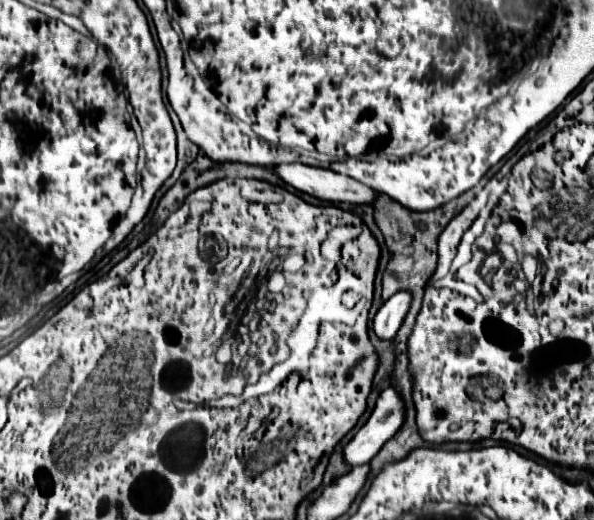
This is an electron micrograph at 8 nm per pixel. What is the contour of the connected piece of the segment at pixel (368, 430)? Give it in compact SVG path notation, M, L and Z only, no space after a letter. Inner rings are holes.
M387 388L379 394L377 404L363 428L349 440L343 448L343 460L349 466L369 464L371 458L381 450L381 446L393 438L403 422L403 400L395 388Z

